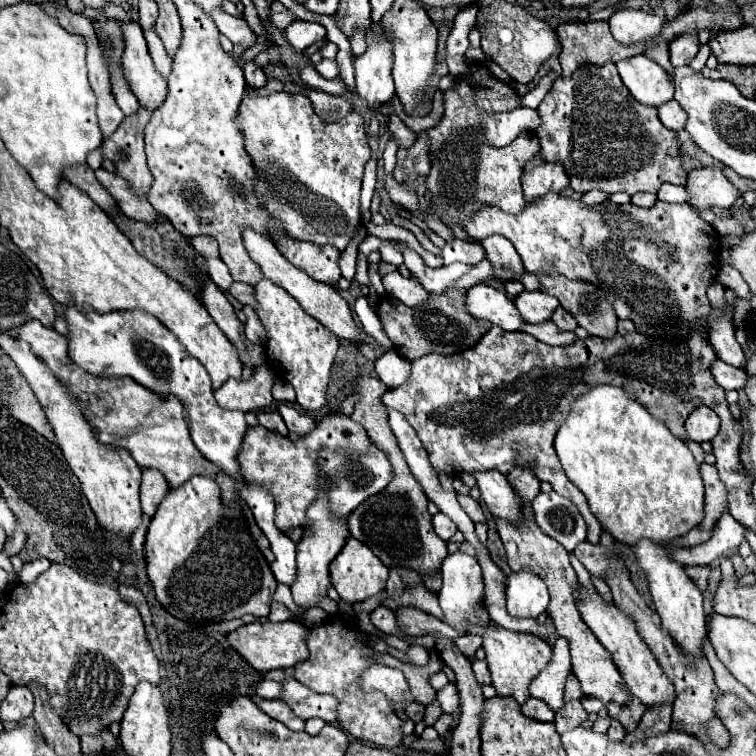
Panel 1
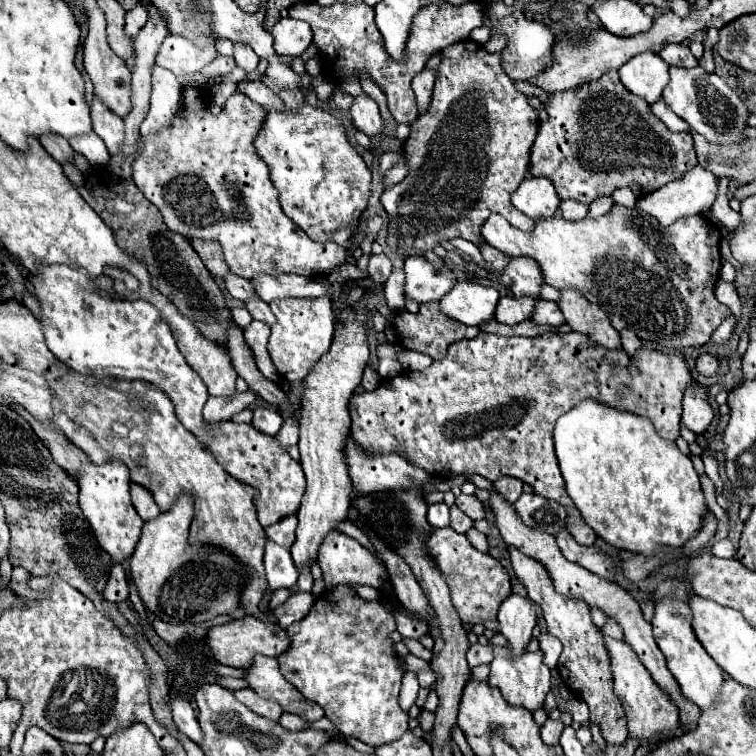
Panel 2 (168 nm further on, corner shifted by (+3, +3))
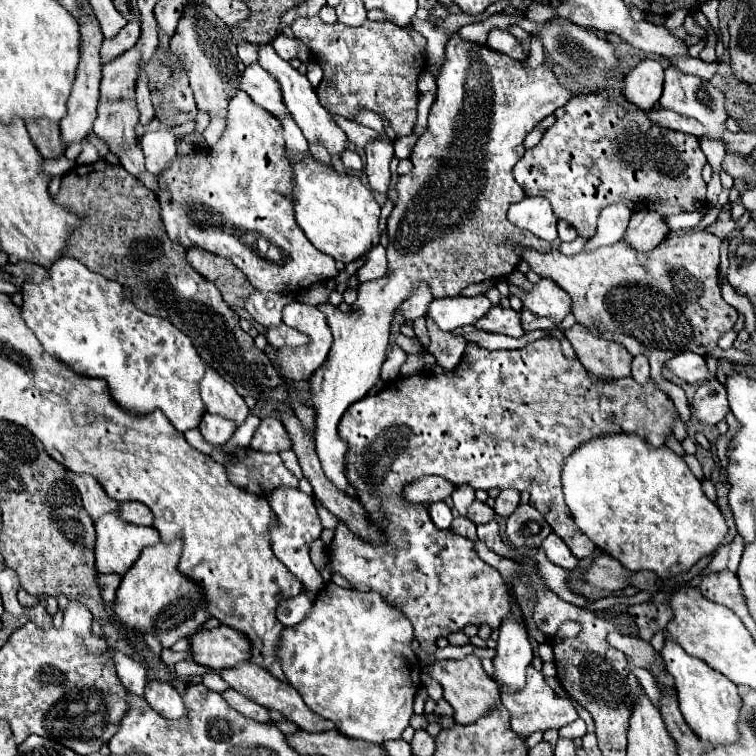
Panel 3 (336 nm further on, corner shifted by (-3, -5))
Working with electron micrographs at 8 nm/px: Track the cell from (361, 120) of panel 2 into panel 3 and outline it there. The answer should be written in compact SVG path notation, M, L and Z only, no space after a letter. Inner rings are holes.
M370 139L366 143L366 175L372 191L388 193L390 187L390 159L394 157L390 139Z

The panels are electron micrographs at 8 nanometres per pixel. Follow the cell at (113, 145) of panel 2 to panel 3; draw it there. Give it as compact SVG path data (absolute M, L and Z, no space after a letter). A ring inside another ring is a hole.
M132 145L132 147L124 149L122 153L118 153L118 159L120 159L122 167L132 175L138 175L144 171L144 155L138 145Z

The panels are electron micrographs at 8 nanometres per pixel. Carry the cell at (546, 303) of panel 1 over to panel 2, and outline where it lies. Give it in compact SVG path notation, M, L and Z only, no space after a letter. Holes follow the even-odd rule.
M502 297L496 305L496 313L494 313L494 319L498 323L504 323L504 325L516 325L524 319L530 319L530 313L534 309L534 303L532 299L516 299L516 297Z

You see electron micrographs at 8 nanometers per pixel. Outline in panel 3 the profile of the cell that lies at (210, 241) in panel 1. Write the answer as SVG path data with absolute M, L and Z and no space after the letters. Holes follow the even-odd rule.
M188 249L188 263L208 281L214 281L224 301L236 311L242 309L240 299L244 299L246 295L250 295L250 291L254 291L244 273L238 271L238 267L232 261L226 261L224 257L206 253L204 249Z

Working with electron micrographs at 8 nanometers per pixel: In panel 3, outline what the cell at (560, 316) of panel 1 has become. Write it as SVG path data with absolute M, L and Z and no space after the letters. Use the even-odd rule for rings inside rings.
M522 309L520 319L522 319L522 327L524 327L524 331L536 331L536 329L552 331L552 329L558 329L558 325L560 325L560 323L554 325L548 317L536 317L536 315L532 315L532 313L526 311L526 309Z

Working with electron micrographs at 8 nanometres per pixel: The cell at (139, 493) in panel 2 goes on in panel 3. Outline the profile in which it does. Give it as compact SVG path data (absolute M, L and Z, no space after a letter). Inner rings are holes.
M128 501L128 503L122 503L122 509L120 509L120 517L124 521L130 521L130 523L136 523L136 525L152 525L154 523L154 517L152 517L152 511L138 503L138 501Z

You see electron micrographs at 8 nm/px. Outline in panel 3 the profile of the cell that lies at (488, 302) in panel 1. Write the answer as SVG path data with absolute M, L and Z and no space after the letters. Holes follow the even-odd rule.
M484 295L476 297L444 297L434 299L428 307L428 315L436 321L442 331L454 331L464 325L474 325L490 309L490 299Z

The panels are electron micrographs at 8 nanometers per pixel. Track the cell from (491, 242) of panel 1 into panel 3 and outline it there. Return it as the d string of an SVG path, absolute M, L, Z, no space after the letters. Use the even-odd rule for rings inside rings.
M540 279L534 283L532 291L524 293L524 309L534 315L550 317L554 321L562 321L570 313L570 297L562 291L554 281Z

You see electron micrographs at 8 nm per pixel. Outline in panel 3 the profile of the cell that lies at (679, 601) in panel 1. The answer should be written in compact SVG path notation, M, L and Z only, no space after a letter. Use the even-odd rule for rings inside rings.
M666 635L662 659L668 665L666 671L674 677L674 687L678 693L678 703L682 709L682 715L690 729L704 741L710 743L730 743L738 739L738 711L740 711L740 695L738 687L726 679L722 673L714 671L710 665L706 665L702 659L688 655L674 639Z

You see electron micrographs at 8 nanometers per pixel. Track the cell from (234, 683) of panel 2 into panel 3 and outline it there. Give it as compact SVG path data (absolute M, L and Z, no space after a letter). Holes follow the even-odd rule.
M208 671L204 677L202 677L202 683L208 687L208 689L212 689L212 691L216 691L216 693L224 693L230 685L226 685L226 681L216 673L216 671Z

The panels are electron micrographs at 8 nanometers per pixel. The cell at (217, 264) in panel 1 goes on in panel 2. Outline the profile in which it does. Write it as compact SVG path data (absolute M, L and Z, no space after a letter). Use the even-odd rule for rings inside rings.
M230 273L230 277L226 277L224 283L226 283L228 293L230 293L234 299L240 299L242 303L246 303L246 301L252 299L252 297L258 297L258 295L256 295L256 289L254 289L254 283L252 283L250 279L244 279L244 277L238 277L238 275Z

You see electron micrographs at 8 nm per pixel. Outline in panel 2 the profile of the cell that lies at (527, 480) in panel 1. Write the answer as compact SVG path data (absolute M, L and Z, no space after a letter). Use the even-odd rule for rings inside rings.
M502 477L502 479L494 481L494 489L504 501L514 503L516 497L520 497L520 493L522 493L522 483L520 483L520 479L514 479L514 477Z

